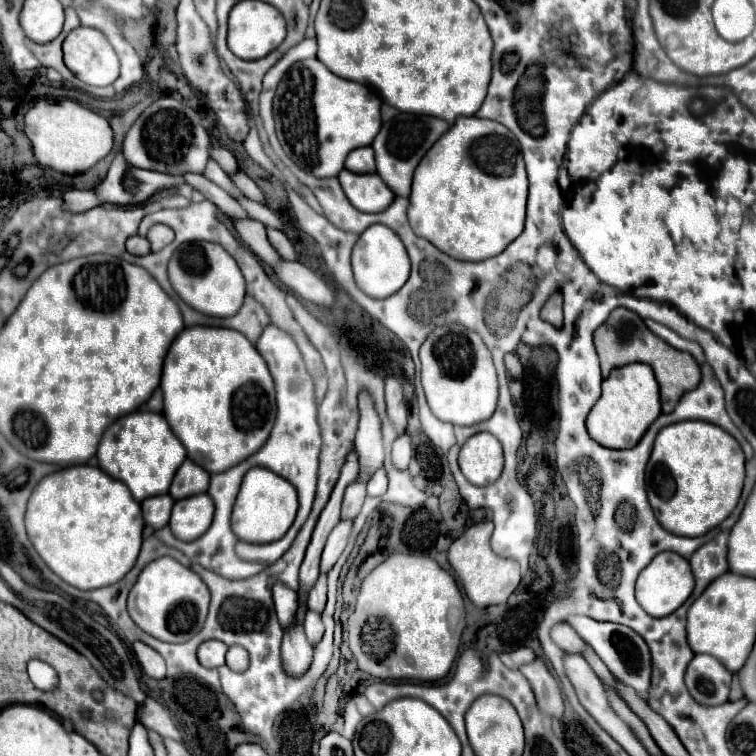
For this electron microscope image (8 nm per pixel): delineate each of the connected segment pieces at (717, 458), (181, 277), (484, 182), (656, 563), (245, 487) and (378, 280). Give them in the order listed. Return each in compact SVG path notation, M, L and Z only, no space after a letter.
M685 420L665 426L647 464L647 498L655 518L677 536L703 536L737 506L745 478L745 456L737 440L719 426Z
M189 242L181 244L169 260L169 280L175 292L185 304L193 306L197 312L217 318L235 316L243 304L245 280L237 262L219 246L211 242Z
M459 116L455 124L445 132L433 148L421 158L413 176L413 188L409 196L409 224L417 236L429 240L435 248L457 260L487 260L497 256L523 232L527 200L527 176L525 164L515 136L493 120L475 116Z
M661 552L651 560L651 564L647 568L641 570L637 584L635 584L635 598L649 616L663 618L663 616L675 612L691 596L693 586L695 586L695 580L693 580L689 562L675 552Z
M251 468L245 474L241 490L237 494L233 514L231 514L231 528L235 536L243 542L269 544L285 536L285 532L295 520L295 512L297 512L295 488L281 476L269 472L267 468Z
M373 224L359 236L357 244L353 246L351 266L355 274L355 284L359 286L361 292L365 292L371 298L387 298L395 294L407 282L411 270L403 242L391 228L383 224Z

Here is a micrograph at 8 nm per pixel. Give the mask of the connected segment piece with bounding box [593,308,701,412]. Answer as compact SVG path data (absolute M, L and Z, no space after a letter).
M615 308L609 314L609 320L605 324L601 324L601 328L597 328L597 332L593 334L593 342L597 348L599 362L601 362L603 378L607 378L613 368L625 366L629 362L649 364L653 368L657 384L659 384L663 412L671 412L675 408L675 404L679 402L679 398L699 384L701 374L699 374L699 366L693 360L693 356L689 352L677 350L677 348L669 346L667 342L663 342L661 338L657 338L653 332L647 330L643 320L627 308Z

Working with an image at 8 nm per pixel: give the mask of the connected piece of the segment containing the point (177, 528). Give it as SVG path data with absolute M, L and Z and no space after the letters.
M197 494L175 502L169 528L179 540L197 540L211 526L211 520L213 500L207 494Z

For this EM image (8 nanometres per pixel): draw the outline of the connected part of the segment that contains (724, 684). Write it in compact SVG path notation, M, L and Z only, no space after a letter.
M695 654L685 672L685 686L693 700L705 706L719 706L727 702L731 672L727 672L713 656Z

